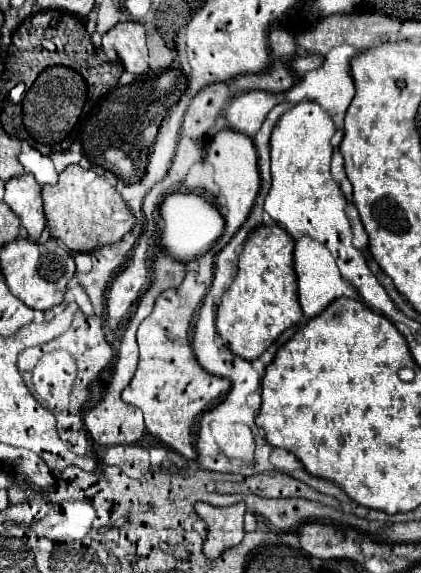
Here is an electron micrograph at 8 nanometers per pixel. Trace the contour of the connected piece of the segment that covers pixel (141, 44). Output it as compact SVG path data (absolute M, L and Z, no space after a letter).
M120 21L102 35L102 49L110 61L120 59L124 69L135 78L149 73L148 49L144 25L138 21Z

